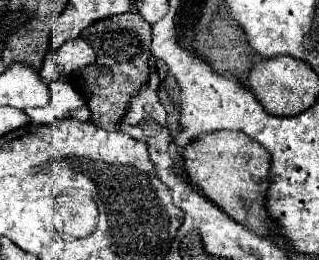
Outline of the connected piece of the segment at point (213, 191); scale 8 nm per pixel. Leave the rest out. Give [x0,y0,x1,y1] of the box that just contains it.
[182,130,272,234]

